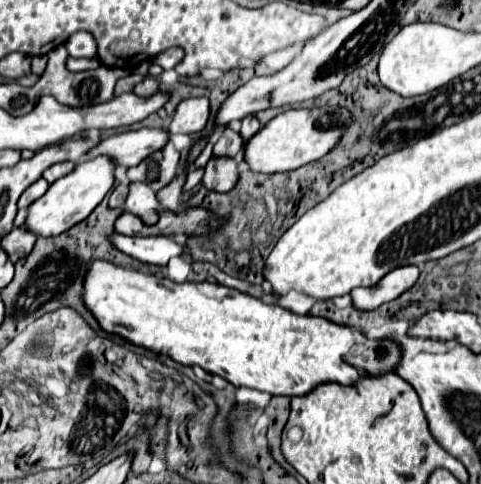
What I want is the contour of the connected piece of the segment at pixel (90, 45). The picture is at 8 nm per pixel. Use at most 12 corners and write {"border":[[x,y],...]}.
{"border":[[89,31],[67,43],[71,57],[95,57],[97,41]]}

